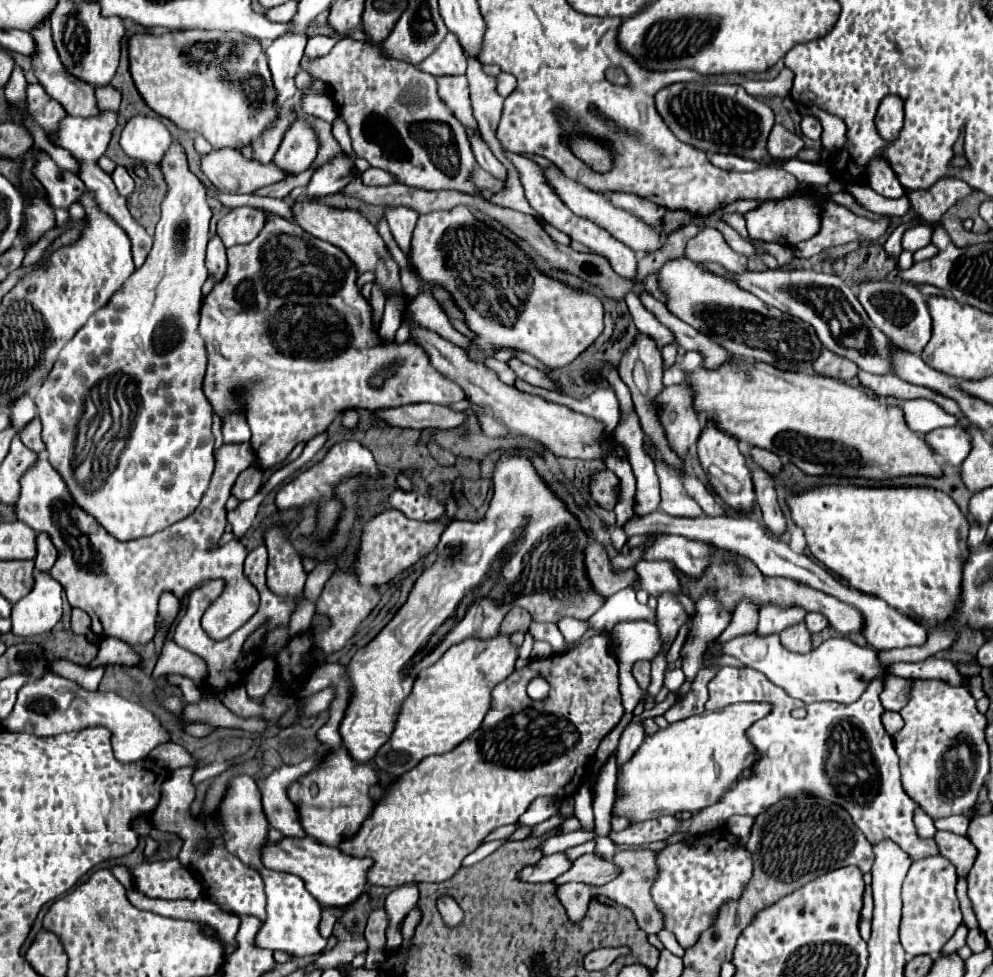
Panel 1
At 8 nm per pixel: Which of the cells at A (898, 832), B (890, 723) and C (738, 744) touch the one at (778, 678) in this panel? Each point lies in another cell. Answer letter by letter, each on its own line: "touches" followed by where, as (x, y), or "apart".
A: touches (813, 701)
B: apart
C: apart

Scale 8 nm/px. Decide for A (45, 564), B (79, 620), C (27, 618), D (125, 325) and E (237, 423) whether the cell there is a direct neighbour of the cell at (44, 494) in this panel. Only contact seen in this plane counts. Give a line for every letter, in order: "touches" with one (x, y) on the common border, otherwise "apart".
A: touches (53, 544)
B: touches (86, 613)
C: touches (58, 583)
D: touches (102, 524)
E: touches (236, 443)

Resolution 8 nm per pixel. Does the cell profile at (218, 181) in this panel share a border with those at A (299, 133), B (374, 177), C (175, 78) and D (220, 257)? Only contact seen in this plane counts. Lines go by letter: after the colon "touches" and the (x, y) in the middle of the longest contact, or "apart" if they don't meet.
A: touches (280, 169)
B: apart
C: touches (227, 147)
D: apart

